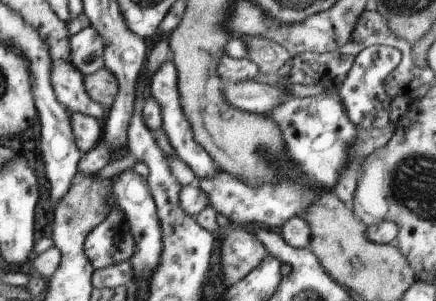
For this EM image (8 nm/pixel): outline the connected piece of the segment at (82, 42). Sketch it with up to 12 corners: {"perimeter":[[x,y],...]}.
{"perimeter":[[89,26],[72,36],[70,62],[84,76],[106,69],[106,40]]}

